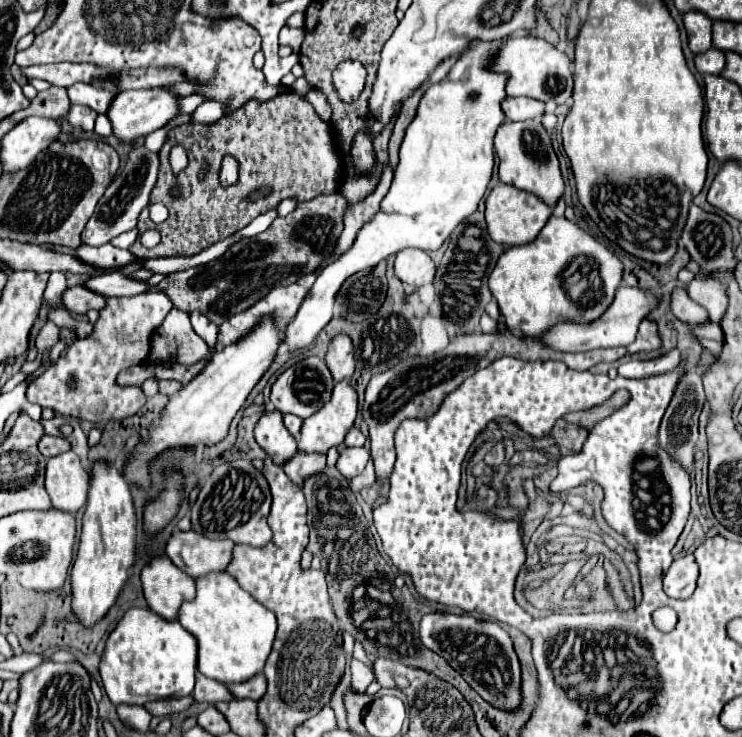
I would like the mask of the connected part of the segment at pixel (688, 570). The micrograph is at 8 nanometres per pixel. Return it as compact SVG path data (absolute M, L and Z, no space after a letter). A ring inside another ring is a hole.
M690 553L672 563L672 567L664 577L664 591L668 597L688 599L696 589L696 579L698 579L698 565L694 561L694 555Z

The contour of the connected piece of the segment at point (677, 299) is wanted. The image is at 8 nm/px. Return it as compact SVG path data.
M674 289L672 297L674 297L672 299L672 311L674 311L674 315L684 325L688 325L690 329L696 327L696 325L704 325L704 323L710 321L708 311L704 307L700 307L698 303L694 303L684 289Z

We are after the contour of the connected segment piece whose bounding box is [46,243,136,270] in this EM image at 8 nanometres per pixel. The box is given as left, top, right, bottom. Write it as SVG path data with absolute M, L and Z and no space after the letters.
M104 243L100 247L82 245L78 249L68 249L68 247L60 247L60 245L46 245L46 247L48 249L54 249L54 251L60 251L60 253L76 255L82 261L86 261L90 265L96 265L96 267L100 267L102 270L111 270L114 267L122 267L122 265L128 265L128 263L136 261L136 257L130 255L130 251L118 249L112 243Z

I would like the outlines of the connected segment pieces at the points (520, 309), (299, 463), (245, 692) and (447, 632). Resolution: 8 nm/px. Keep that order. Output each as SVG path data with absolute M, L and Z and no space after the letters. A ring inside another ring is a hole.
M552 215L540 235L532 241L526 243L524 247L508 247L494 271L490 273L490 291L498 301L500 313L504 315L506 327L510 331L522 331L526 337L536 337L540 331L546 331L548 327L554 327L556 323L592 323L596 321L612 303L614 293L618 285L622 283L622 263L620 259L610 253L602 243L598 243L594 237L584 233L576 223ZM576 255L588 255L592 257L598 267L600 267L600 279L604 281L604 297L598 301L594 307L580 307L574 303L568 293L562 287L560 273L566 269L566 265L576 257Z
M296 453L292 459L288 459L288 463L282 465L284 473L296 483L302 485L306 477L324 471L326 467L326 455L318 455L318 453Z
M260 673L244 683L228 683L226 687L228 687L228 691L232 691L232 697L258 701L266 693L266 679L264 679L264 673Z
M430 613L420 621L420 641L430 651L442 655L470 687L502 711L518 711L522 707L522 671L510 635L496 623L476 619L472 615Z

